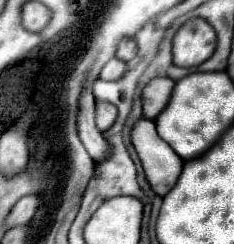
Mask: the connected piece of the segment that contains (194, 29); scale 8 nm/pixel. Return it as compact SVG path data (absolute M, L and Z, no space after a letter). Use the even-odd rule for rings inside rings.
M203 18L187 20L173 36L173 64L193 68L205 62L217 44L213 28Z

